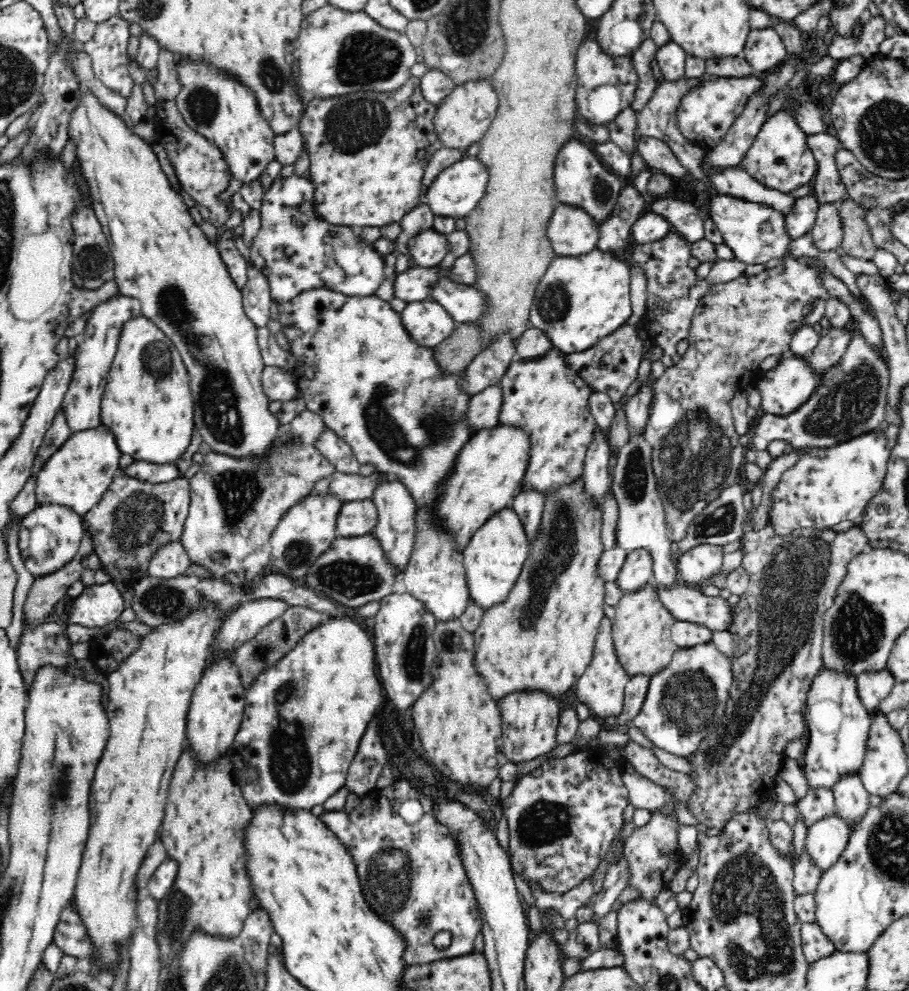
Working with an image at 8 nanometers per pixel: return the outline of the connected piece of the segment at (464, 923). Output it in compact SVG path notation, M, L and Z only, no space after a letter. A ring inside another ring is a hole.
M409 777L394 781L382 790L374 788L361 795L361 799L352 812L325 811L319 818L352 855L366 902L380 916L386 914L406 939L406 963L421 965L473 951L474 938L482 930L482 916L466 874L461 839L450 825L436 817L433 795ZM408 798L420 800L424 807L424 816L416 824L404 822L399 815L400 803ZM428 913L432 915L430 924L421 924L419 918ZM440 932L452 935L451 944L443 950L432 943Z

